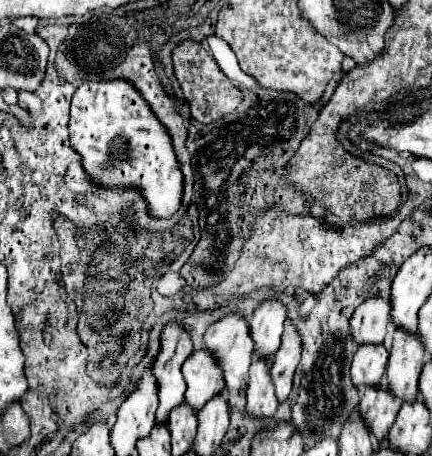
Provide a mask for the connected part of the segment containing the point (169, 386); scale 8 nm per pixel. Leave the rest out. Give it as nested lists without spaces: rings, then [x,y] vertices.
[[[170,322],[160,334],[160,354],[154,362],[154,374],[158,378],[160,406],[156,410],[156,420],[166,422],[170,410],[184,402],[186,382],[180,372],[184,360],[192,354],[192,336],[180,324]]]

